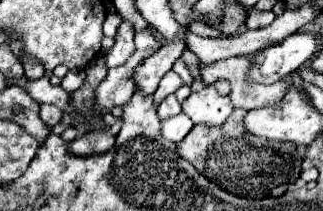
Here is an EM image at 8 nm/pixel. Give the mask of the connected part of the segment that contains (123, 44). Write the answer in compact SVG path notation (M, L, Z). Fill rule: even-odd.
M123 21L117 29L115 35L115 45L113 49L105 55L107 57L107 67L119 67L123 65L123 61L127 61L127 57L131 57L131 53L135 51L135 43L133 43L133 23L131 21Z

